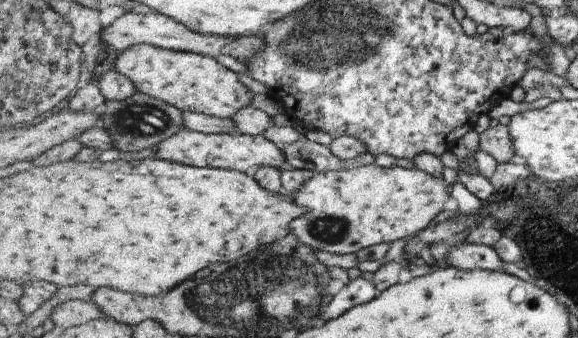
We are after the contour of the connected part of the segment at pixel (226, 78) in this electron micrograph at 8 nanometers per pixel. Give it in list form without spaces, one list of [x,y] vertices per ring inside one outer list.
[[[139,44],[117,58],[115,69],[134,80],[142,93],[175,105],[184,113],[191,111],[233,119],[255,100],[255,94],[235,70],[205,54]]]

